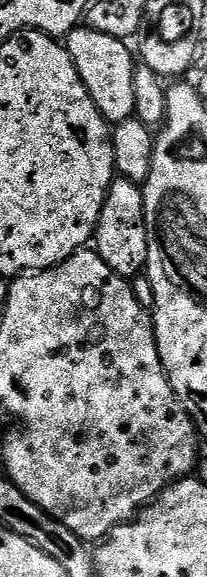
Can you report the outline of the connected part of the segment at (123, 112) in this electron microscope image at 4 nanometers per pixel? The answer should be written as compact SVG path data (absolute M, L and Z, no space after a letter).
M81 25L67 35L66 46L94 105L109 124L117 125L133 118L136 114L134 73L138 63L128 52L129 44L123 39L106 37L106 33L98 33L87 25Z

